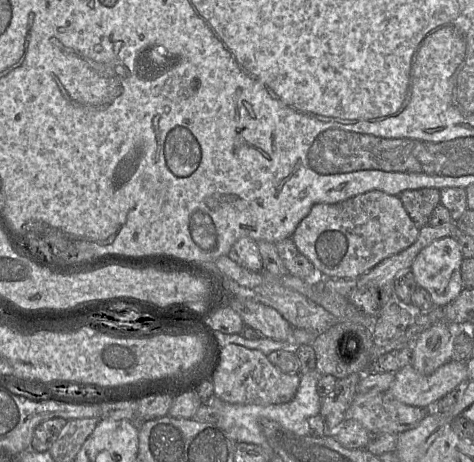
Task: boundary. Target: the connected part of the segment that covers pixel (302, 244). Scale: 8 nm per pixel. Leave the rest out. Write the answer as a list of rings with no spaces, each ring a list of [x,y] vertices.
[[[373,190],[339,203],[314,205],[291,238],[313,264],[317,275],[351,279],[410,247],[419,233],[420,228],[410,218],[399,196]]]

